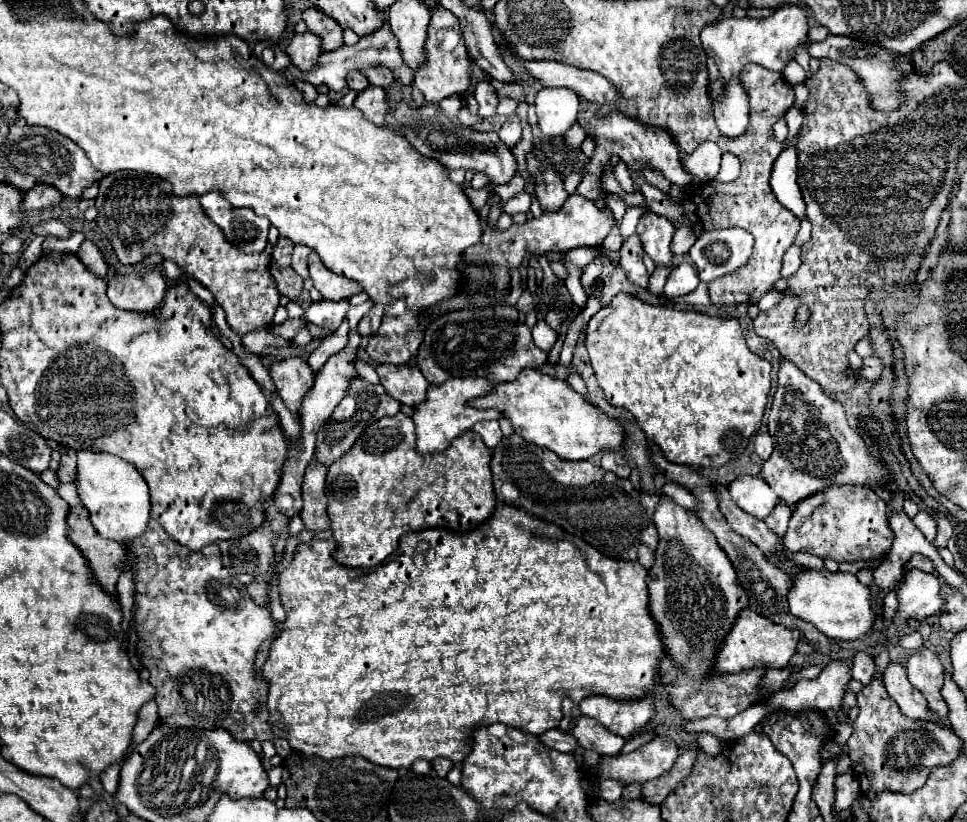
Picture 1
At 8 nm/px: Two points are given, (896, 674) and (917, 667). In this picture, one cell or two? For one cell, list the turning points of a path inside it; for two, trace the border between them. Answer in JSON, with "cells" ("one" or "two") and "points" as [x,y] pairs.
{"cells":"two","points":[[904,664],[908,673],[908,680],[910,680],[910,682],[924,695],[924,698],[927,702],[928,710],[935,712],[939,716],[940,720]]}

